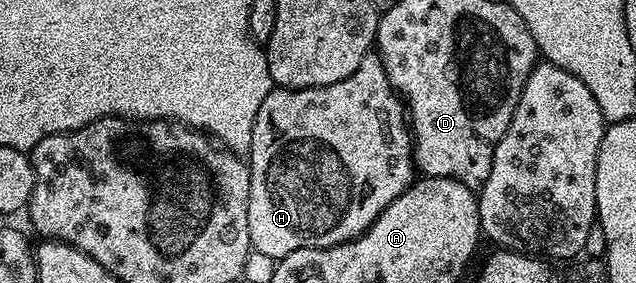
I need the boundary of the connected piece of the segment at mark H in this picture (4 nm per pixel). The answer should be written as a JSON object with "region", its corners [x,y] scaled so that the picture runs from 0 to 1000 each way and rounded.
{"region":[[[590,191],[577,194],[568,219],[568,233],[561,233],[561,247],[549,276],[542,276],[536,290],[524,290],[517,304],[503,311],[428,307],[417,360],[410,360],[407,420],[398,445],[392,551],[395,668],[392,671],[392,756],[388,767],[392,770],[395,873],[403,894],[428,905],[428,922],[432,926],[475,876],[522,876],[531,862],[547,862],[550,848],[560,848],[638,664],[646,661],[656,622],[649,548],[649,484],[643,449],[643,399],[627,329],[615,307],[601,208]]]}

